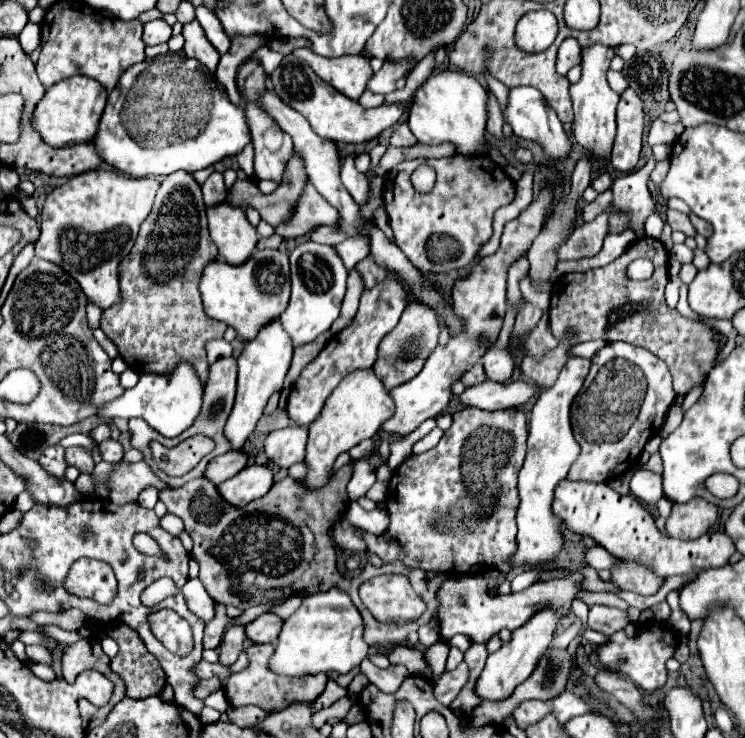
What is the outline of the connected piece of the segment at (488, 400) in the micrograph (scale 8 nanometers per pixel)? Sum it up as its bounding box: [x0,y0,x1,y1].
[458,380,536,410]

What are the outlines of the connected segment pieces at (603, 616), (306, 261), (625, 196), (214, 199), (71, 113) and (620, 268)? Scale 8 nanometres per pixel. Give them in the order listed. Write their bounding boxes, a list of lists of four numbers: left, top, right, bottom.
[[588,606,630,636],[280,240,348,348],[612,158,656,230],[202,172,228,208],[32,76,108,146],[522,238,718,396]]

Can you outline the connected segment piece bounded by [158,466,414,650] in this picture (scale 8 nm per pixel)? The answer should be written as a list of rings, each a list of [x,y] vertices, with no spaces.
[[[342,466],[332,482],[326,488],[320,490],[306,490],[298,480],[286,476],[270,488],[270,492],[254,502],[248,504],[248,508],[234,508],[220,500],[218,490],[214,484],[208,480],[196,478],[186,482],[180,488],[164,488],[158,492],[158,498],[166,504],[168,512],[182,518],[186,532],[194,540],[192,548],[192,558],[200,564],[200,582],[204,584],[206,592],[212,596],[212,600],[228,606],[234,604],[236,608],[250,608],[256,604],[264,604],[270,600],[280,600],[288,598],[290,594],[316,594],[324,592],[332,586],[338,586],[340,590],[348,592],[350,598],[354,600],[356,608],[362,614],[364,620],[364,640],[370,644],[374,650],[384,650],[392,644],[404,642],[408,632],[414,630],[414,626],[390,626],[390,622],[378,622],[366,606],[358,598],[358,584],[352,580],[346,580],[338,568],[336,568],[336,544],[332,540],[332,524],[346,512],[348,508],[348,492],[346,484],[352,478],[352,466]]]

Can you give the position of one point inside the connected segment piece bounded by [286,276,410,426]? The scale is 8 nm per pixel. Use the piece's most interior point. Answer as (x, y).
(354, 348)

